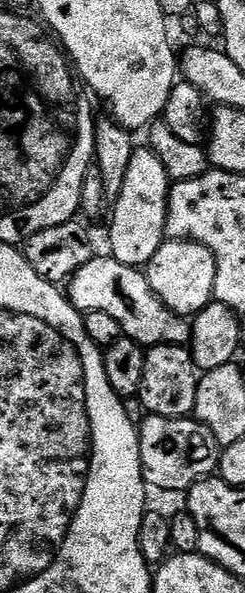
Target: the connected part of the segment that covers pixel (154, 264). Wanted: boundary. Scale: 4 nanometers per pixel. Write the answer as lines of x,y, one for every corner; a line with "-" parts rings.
166,240
161,243
159,252
151,256
149,265
144,267
143,273
161,303
172,314
178,314
180,318
189,320
204,306
214,301
213,290
217,286
216,271
215,256
207,248
203,248
203,244

